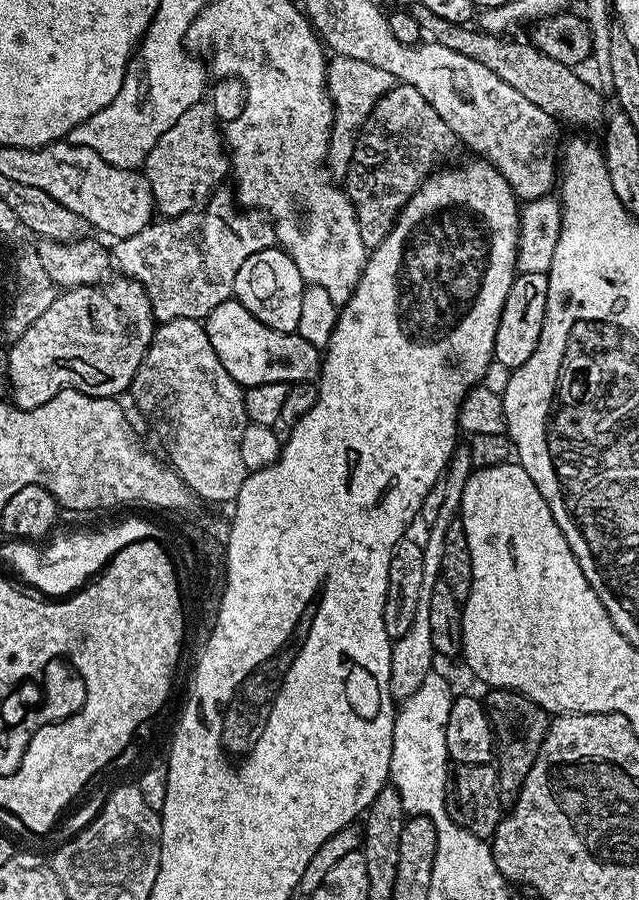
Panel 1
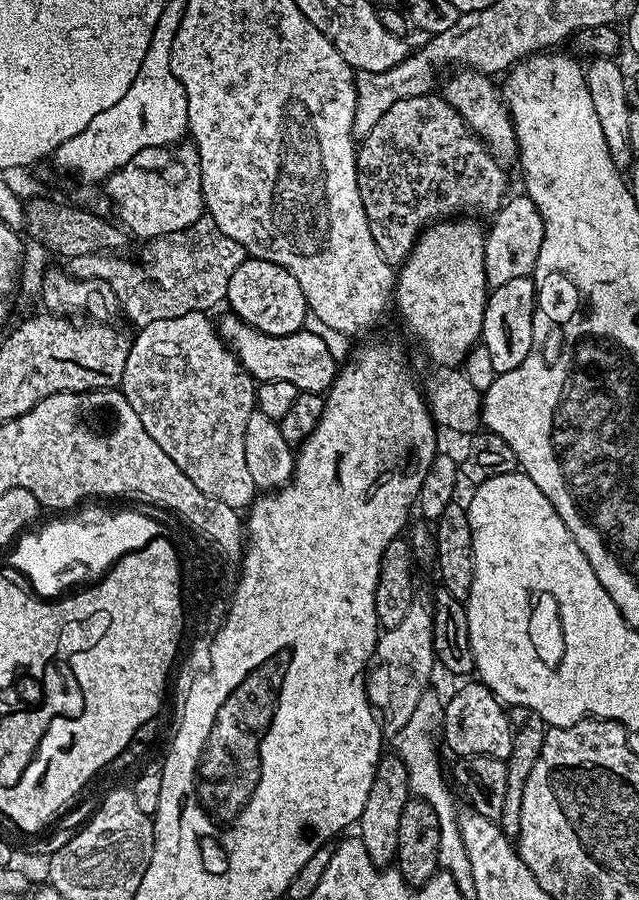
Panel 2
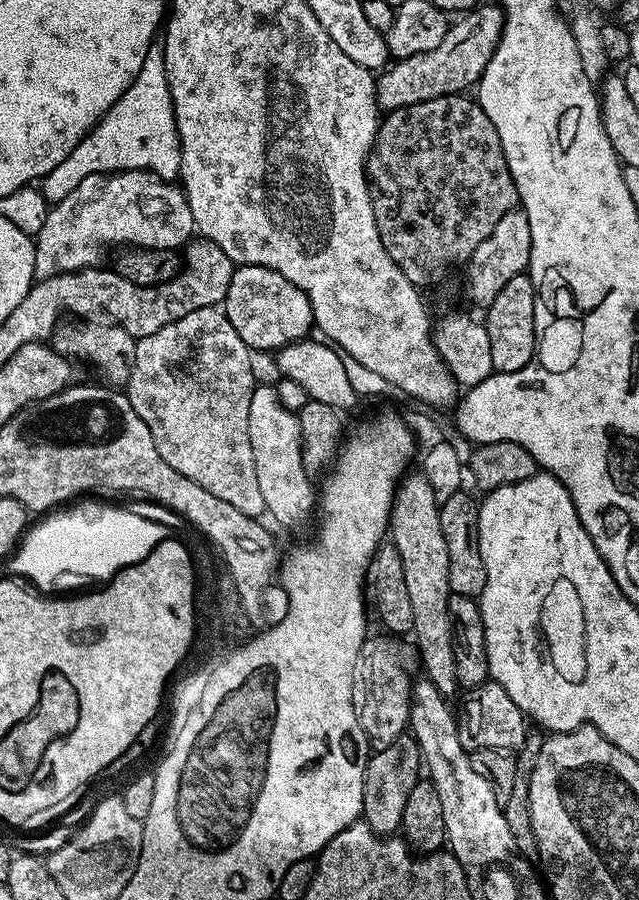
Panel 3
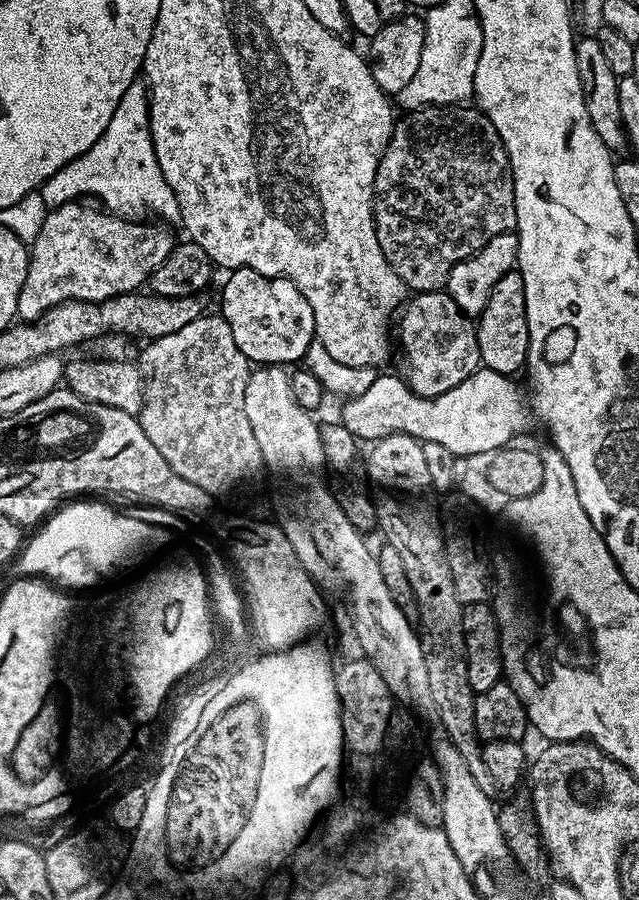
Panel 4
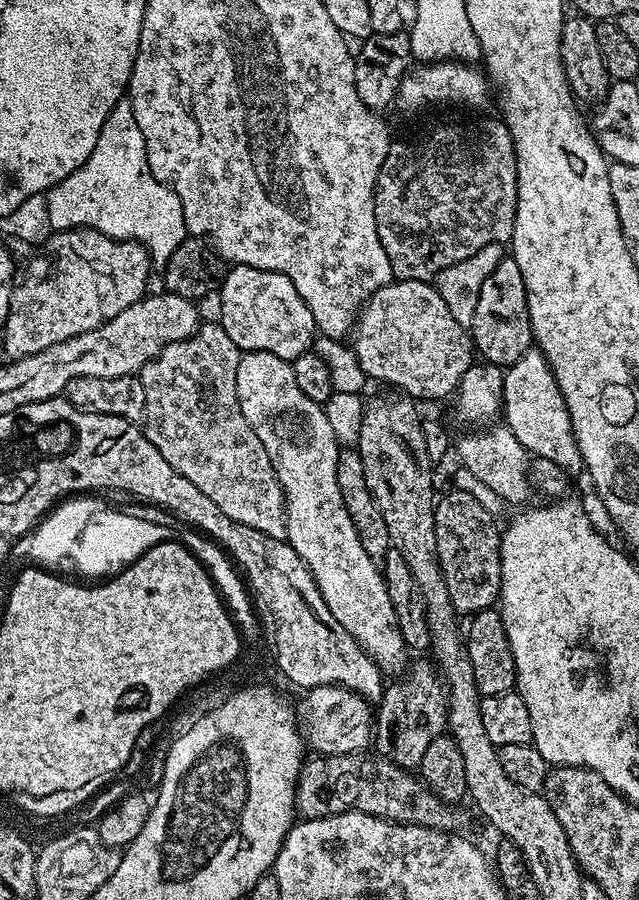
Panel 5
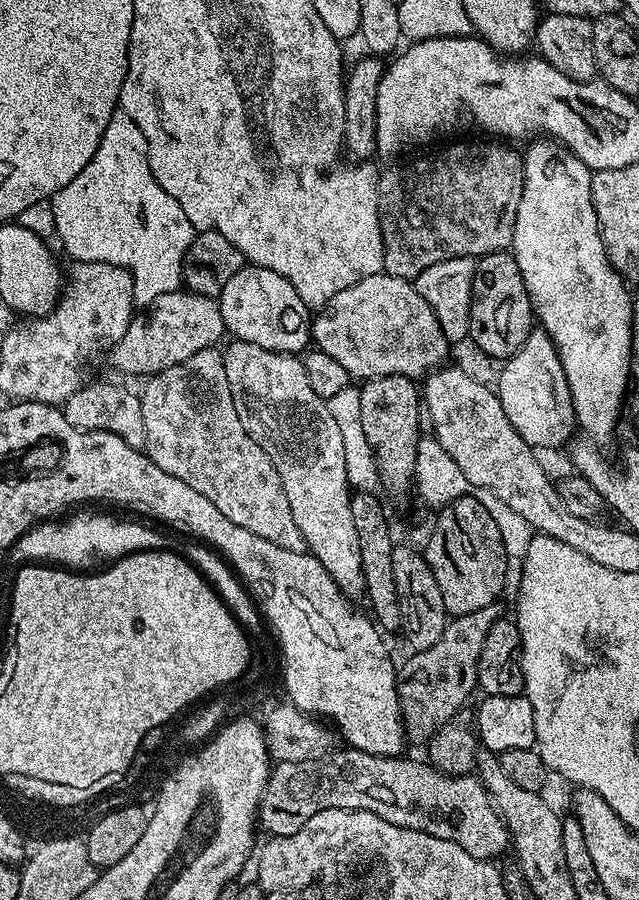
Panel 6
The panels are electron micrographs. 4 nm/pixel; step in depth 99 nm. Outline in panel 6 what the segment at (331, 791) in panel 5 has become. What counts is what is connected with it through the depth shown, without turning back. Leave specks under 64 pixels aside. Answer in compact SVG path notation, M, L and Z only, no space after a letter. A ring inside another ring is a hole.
M344 746L314 761L277 763L268 773L268 785L260 799L259 827L263 831L265 828L269 837L289 836L298 834L298 830L302 830L302 826L306 826L306 822L310 822L314 814L322 814L322 810L354 810L378 814L378 818L394 822L394 826L418 830L422 834L454 842L454 846L462 846L466 854L479 860L492 862L497 859L495 856L509 851L509 830L479 778L472 774L448 776L423 759L404 759L403 755L375 756Z

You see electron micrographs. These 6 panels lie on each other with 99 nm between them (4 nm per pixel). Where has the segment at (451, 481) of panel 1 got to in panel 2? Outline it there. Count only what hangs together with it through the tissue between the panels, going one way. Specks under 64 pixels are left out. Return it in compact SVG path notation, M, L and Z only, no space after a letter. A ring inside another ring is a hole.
M414 596L409 611L400 626L385 629L376 641L376 654L367 672L367 696L381 718L381 731L388 738L394 738L406 723L410 722L422 694L431 687L432 674L436 671L436 655L433 652L432 606L427 597Z

